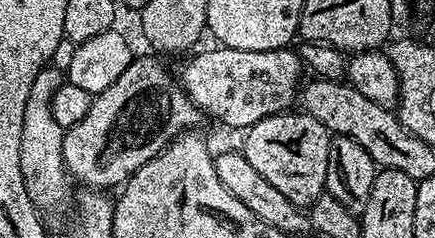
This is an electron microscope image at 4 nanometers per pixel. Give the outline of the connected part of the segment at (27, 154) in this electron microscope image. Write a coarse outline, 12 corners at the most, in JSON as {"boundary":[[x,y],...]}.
{"boundary":[[36,74],[24,106],[20,174],[43,214],[71,207],[64,130],[52,94],[64,76]]}

